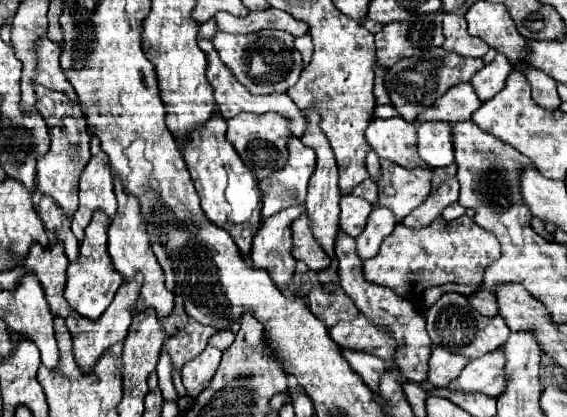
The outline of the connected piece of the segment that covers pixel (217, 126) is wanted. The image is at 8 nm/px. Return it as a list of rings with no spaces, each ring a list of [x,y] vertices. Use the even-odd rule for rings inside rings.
[[[214,114],[212,120],[208,120],[208,124],[196,128],[196,132],[192,132],[192,142],[182,148],[182,154],[184,154],[184,160],[186,160],[186,166],[192,174],[192,180],[194,180],[194,186],[196,186],[196,192],[202,200],[202,208],[204,208],[204,214],[208,216],[208,220],[220,228],[224,228],[226,232],[230,232],[230,236],[234,238],[234,242],[238,244],[242,256],[246,258],[250,254],[250,240],[252,238],[244,238],[242,236],[242,230],[246,228],[246,224],[238,224],[234,226],[230,222],[230,204],[226,202],[224,198],[224,190],[226,190],[226,184],[228,184],[228,172],[226,172],[226,166],[232,162],[232,160],[240,160],[236,150],[232,148],[232,144],[226,140],[224,136],[226,132],[226,122],[222,120],[220,114]]]

